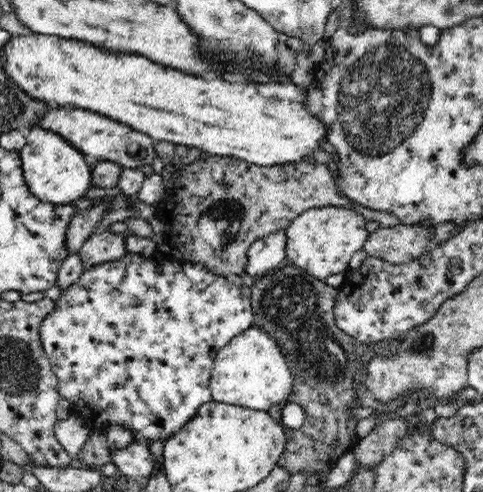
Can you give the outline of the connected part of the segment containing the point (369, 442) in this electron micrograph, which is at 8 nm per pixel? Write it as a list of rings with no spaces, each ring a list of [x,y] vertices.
[[[408,419],[385,420],[378,429],[371,428],[371,433],[363,439],[359,439],[354,444],[355,464],[362,469],[374,470],[376,466],[390,456],[396,448],[398,442],[406,434]]]

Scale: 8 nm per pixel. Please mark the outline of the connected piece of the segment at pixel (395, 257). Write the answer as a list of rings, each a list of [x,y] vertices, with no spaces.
[[[418,225],[380,227],[363,245],[368,255],[391,264],[407,264],[429,252],[433,242],[433,228]]]

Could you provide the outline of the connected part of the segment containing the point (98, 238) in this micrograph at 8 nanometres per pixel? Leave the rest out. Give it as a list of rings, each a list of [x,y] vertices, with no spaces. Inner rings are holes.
[[[105,230],[93,233],[77,254],[82,261],[82,271],[94,269],[96,266],[113,262],[126,256],[126,243],[118,234]]]

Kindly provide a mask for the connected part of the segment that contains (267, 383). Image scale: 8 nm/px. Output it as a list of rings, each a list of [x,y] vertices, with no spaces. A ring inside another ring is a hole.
[[[254,326],[242,332],[229,346],[216,355],[210,380],[212,398],[216,402],[230,403],[254,410],[268,410],[282,402],[293,386],[293,378],[277,340]]]

